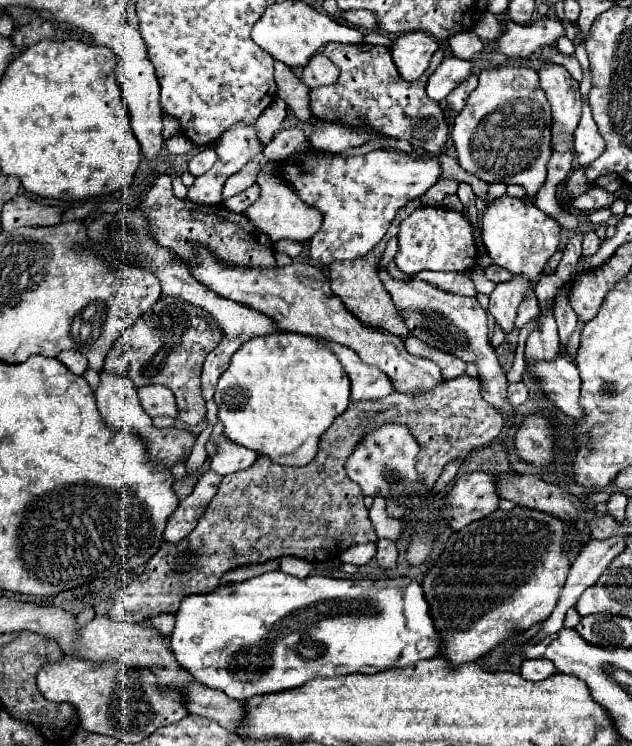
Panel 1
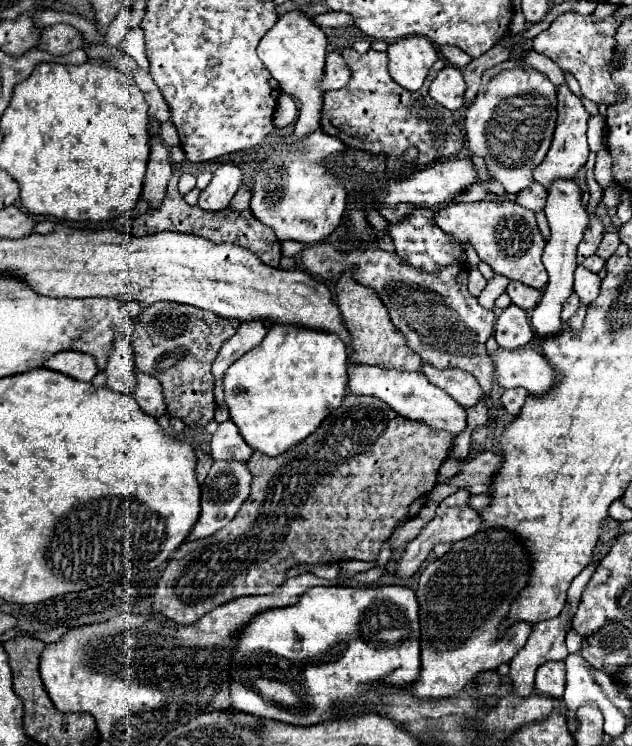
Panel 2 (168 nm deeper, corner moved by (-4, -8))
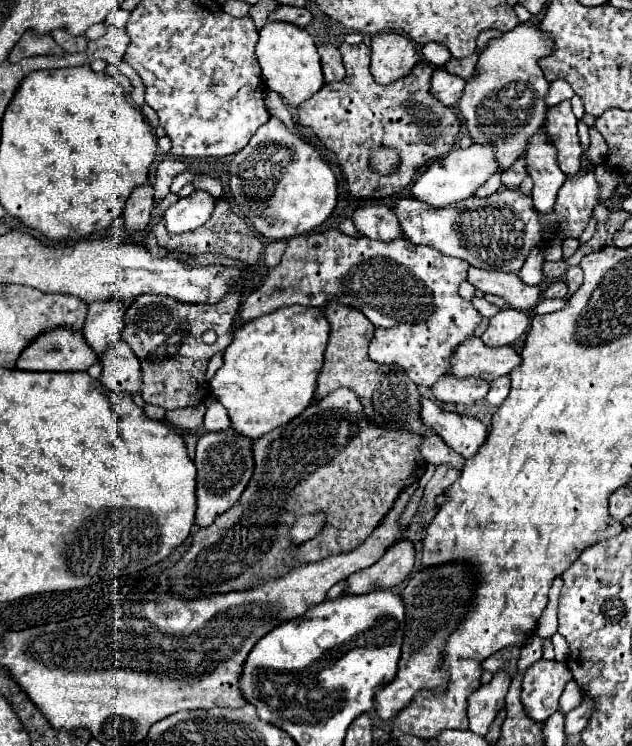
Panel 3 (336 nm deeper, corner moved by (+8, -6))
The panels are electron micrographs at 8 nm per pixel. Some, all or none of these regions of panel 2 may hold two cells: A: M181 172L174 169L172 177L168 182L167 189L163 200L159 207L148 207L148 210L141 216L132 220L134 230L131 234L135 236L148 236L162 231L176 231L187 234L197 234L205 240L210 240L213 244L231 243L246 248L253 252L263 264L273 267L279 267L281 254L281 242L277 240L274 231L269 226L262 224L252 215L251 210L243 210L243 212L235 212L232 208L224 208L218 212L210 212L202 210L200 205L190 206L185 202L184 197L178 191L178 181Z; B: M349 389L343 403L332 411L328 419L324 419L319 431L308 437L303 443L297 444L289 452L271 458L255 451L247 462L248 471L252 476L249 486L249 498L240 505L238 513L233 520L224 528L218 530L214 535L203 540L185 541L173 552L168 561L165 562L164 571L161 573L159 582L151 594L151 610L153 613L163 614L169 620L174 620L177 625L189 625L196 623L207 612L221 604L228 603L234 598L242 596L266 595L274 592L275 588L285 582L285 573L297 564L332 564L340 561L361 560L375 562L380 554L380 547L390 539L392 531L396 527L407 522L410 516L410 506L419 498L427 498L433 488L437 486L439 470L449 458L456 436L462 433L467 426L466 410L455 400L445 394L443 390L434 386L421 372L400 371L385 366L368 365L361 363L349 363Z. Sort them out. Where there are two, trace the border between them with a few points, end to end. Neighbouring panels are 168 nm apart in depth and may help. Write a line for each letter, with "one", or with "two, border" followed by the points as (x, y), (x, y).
A: one
B: two, border (348, 392), (355, 395), (371, 395), (406, 417), (457, 434)

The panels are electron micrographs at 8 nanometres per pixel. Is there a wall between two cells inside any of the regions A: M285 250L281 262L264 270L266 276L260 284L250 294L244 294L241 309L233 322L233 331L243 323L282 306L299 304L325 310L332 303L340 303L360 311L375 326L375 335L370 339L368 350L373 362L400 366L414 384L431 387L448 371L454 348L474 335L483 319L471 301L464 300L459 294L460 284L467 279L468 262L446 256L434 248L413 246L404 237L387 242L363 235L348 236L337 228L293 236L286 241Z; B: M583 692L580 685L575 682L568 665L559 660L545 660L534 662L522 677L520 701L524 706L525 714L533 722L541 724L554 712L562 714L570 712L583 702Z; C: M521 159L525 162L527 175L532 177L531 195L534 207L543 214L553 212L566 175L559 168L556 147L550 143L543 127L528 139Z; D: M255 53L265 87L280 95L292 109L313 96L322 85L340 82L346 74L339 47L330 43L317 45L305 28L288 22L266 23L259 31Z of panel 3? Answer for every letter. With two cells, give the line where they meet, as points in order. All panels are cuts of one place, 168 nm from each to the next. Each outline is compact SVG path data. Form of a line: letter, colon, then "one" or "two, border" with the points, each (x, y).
A: one
B: two, border (573, 679), (564, 686), (558, 698), (558, 710)
C: one
D: two, border (317, 45), (316, 50), (320, 57), (322, 77), (326, 83)

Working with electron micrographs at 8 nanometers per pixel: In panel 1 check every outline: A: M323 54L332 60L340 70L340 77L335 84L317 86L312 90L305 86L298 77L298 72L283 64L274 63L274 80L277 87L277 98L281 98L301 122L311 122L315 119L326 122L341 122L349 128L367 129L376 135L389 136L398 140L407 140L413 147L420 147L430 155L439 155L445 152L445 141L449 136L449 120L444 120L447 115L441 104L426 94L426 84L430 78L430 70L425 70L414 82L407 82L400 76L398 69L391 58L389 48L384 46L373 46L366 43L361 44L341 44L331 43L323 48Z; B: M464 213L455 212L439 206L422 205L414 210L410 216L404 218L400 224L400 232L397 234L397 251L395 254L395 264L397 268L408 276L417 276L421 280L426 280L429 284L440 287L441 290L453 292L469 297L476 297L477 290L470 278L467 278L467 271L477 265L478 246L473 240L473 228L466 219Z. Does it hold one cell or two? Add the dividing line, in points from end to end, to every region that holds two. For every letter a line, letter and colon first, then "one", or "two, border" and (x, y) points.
A: two, border (311, 89), (309, 91), (308, 106), (315, 118)
B: two, border (465, 273), (419, 270), (414, 274)

